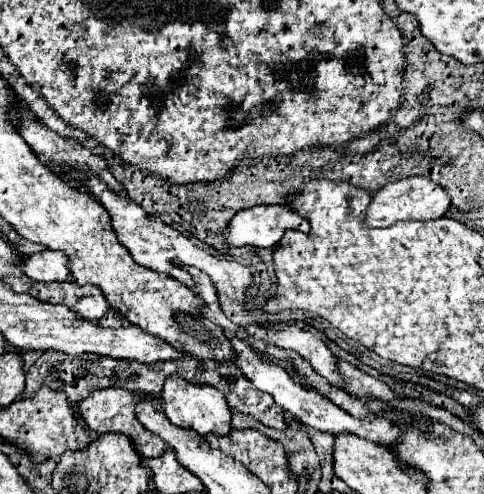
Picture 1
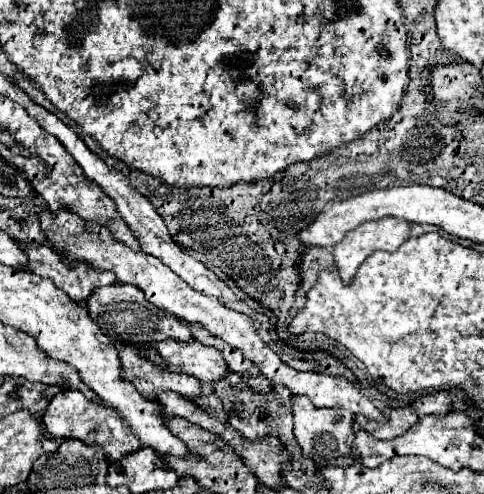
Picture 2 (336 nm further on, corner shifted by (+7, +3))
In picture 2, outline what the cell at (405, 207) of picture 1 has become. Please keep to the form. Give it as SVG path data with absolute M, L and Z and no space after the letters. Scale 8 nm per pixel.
M384 217L380 221L366 221L348 231L344 239L334 247L334 263L340 269L344 281L350 281L360 263L374 251L396 251L410 237L412 223L396 217Z

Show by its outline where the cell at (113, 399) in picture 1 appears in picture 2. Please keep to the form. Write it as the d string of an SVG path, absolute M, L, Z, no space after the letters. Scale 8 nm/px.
M70 389L66 393L58 393L50 401L42 421L44 421L46 431L56 439L74 437L74 439L84 441L86 445L100 443L110 461L120 461L124 455L128 455L132 451L138 451L142 447L138 437L132 435L128 425L118 417L118 413L114 413L114 409L110 409L106 405L100 405L100 403L94 403L94 401L88 401L84 397L84 393L80 393L76 389Z

